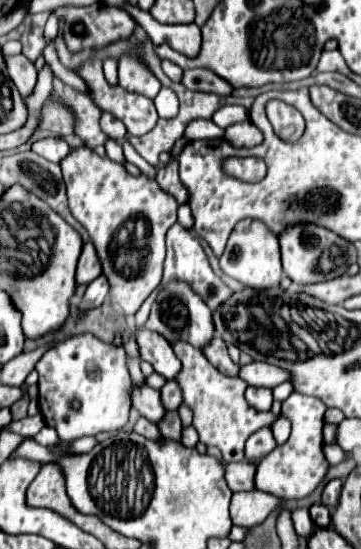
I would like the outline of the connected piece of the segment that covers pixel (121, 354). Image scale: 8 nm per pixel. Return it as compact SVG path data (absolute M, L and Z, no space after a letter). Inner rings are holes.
M81 333L73 335L61 343L57 343L53 349L49 349L41 361L35 365L39 373L39 411L49 427L53 427L63 441L73 441L85 435L97 435L103 431L115 431L121 429L129 419L131 399L129 399L129 371L125 365L125 349L115 347L111 343L103 343L93 333ZM77 399L81 403L79 409L71 409L71 401Z

